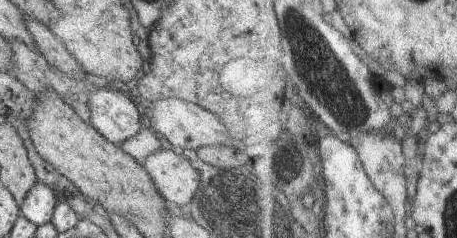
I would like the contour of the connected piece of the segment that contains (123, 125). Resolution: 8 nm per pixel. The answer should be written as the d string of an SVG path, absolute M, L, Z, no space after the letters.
M94 86L82 94L91 112L89 122L114 145L121 147L141 130L140 115L132 103L130 90L120 92Z

